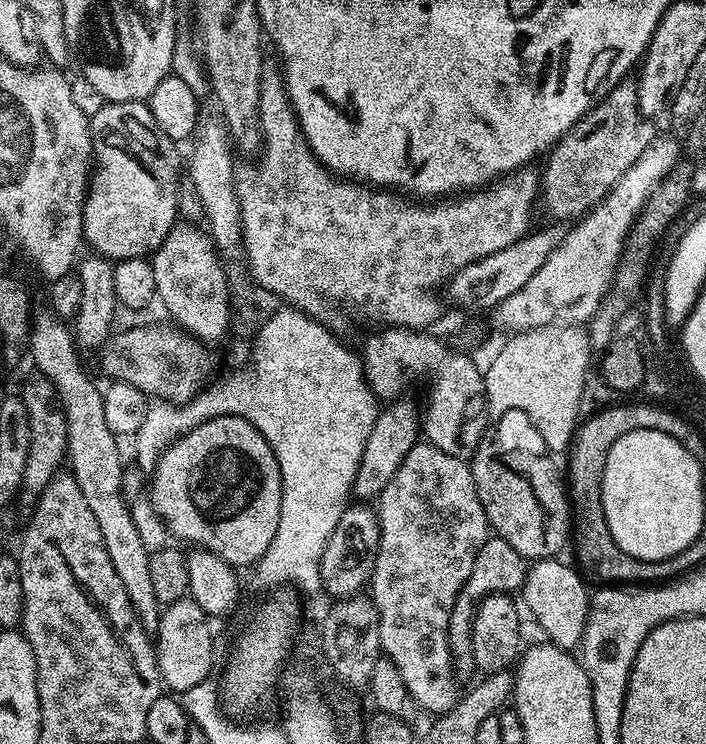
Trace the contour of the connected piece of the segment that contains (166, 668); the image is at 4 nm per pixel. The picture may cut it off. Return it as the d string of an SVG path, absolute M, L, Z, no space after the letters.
M191 598L167 605L161 611L160 622L155 630L156 665L160 667L163 687L172 694L194 690L205 683L212 672L212 659L216 656L216 640L212 637L213 621Z

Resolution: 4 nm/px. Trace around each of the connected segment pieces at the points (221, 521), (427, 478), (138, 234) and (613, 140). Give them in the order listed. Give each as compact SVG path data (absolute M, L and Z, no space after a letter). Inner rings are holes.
M215 416L213 420L207 420L204 424L199 424L194 430L190 430L186 435L179 436L165 452L160 456L154 471L150 476L150 499L153 506L158 510L158 514L164 519L164 525L168 527L169 533L186 543L192 544L196 548L205 548L208 552L218 554L228 564L241 566L240 564L255 565L257 560L261 560L270 546L274 542L274 534L278 530L278 518L280 517L280 507L282 506L282 478L280 477L280 467L266 442L266 438L253 426L251 422L243 416Z
M416 443L410 454L402 458L398 474L394 474L386 490L382 490L378 498L378 515L380 545L370 581L370 599L378 610L381 653L398 666L402 682L406 682L406 690L410 690L417 709L436 712L432 714L446 713L455 708L458 699L448 641L450 614L470 578L470 570L474 570L478 550L482 550L490 535L486 510L482 510L480 499L476 497L469 461L454 458L430 443Z
M114 101L101 103L101 108L91 113L92 155L98 158L100 172L93 171L84 201L84 238L93 253L106 260L119 262L130 258L151 257L163 244L177 223L177 189L182 179L182 160L168 157L166 153L174 148L174 141L166 138L154 122L154 114L147 103L134 101ZM140 148L153 148L152 157L144 160Z
M625 78L605 94L603 100L585 114L547 153L548 165L542 168L539 207L552 222L572 222L588 215L606 198L606 194L642 158L642 150L657 139L658 131L651 119L640 113L638 90Z

